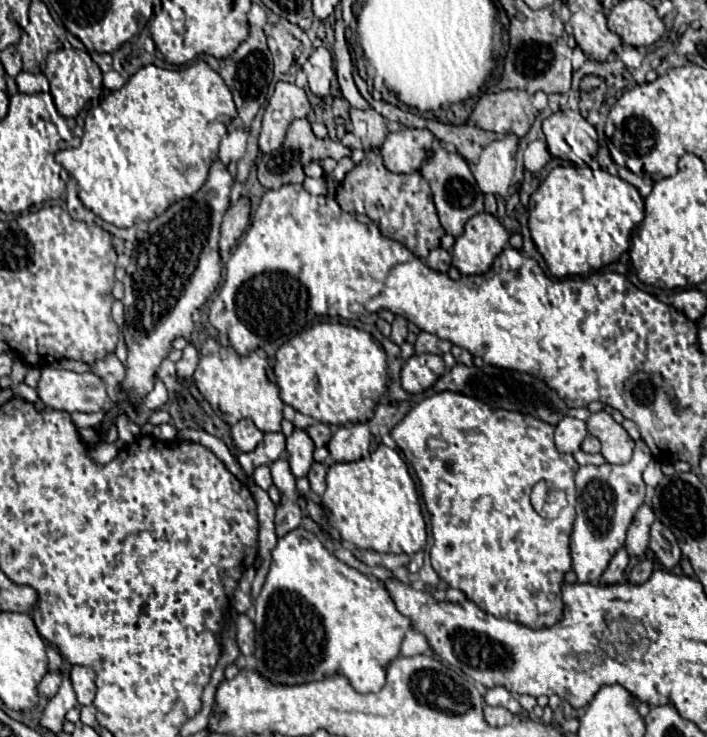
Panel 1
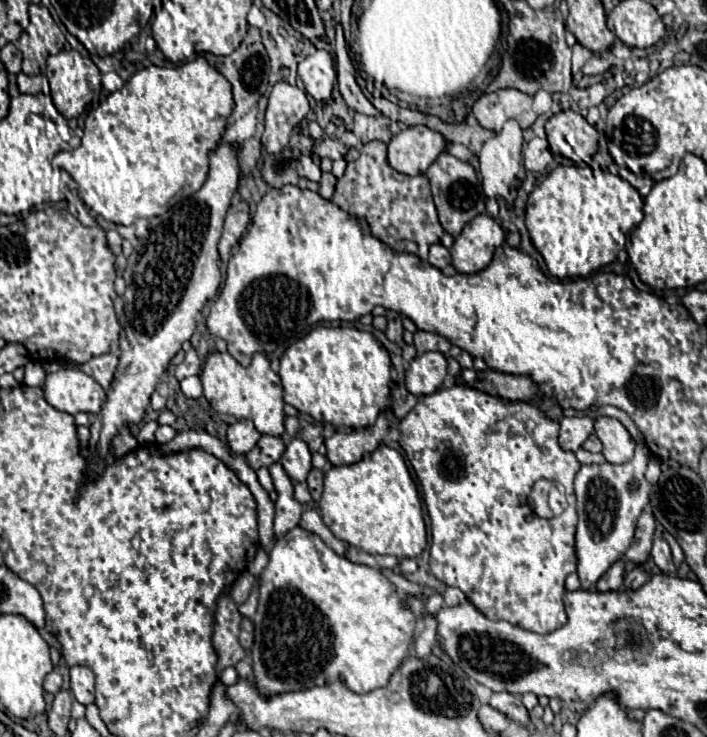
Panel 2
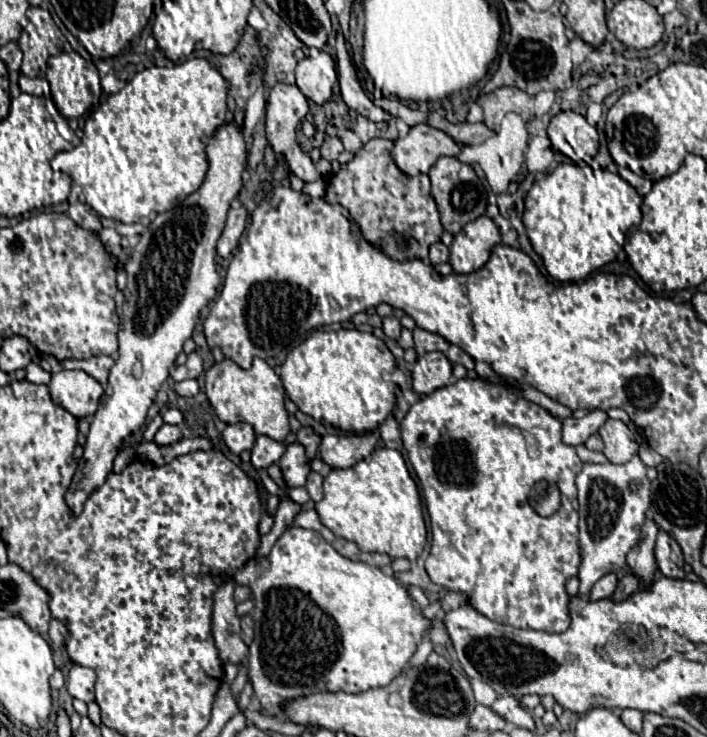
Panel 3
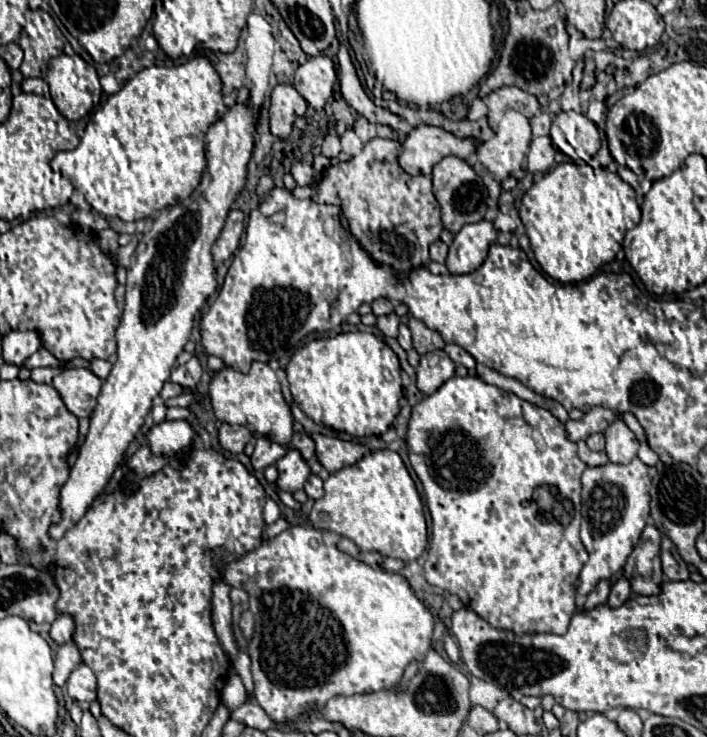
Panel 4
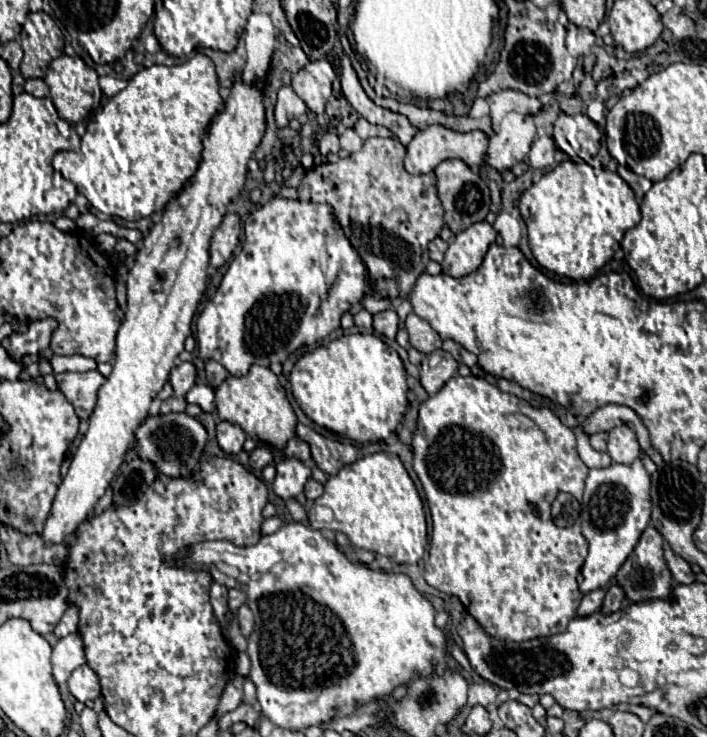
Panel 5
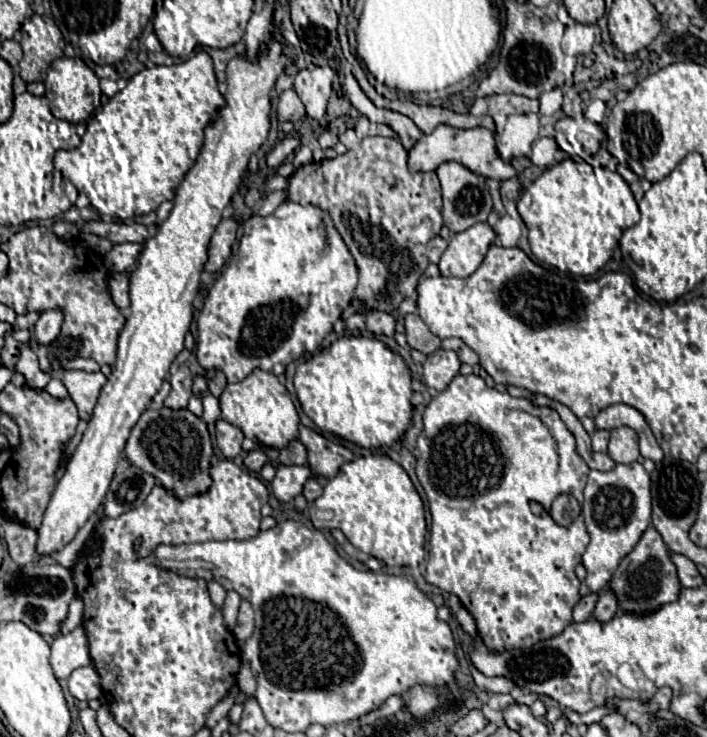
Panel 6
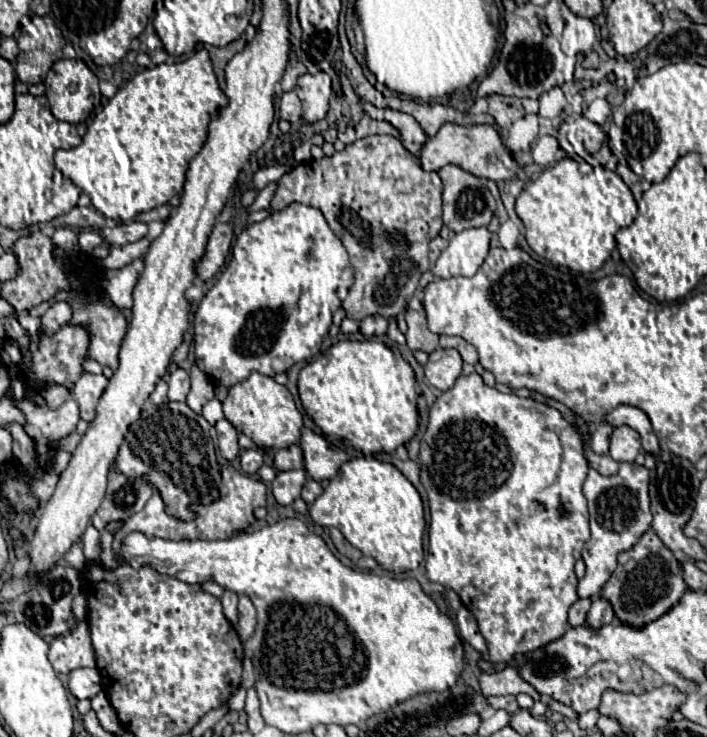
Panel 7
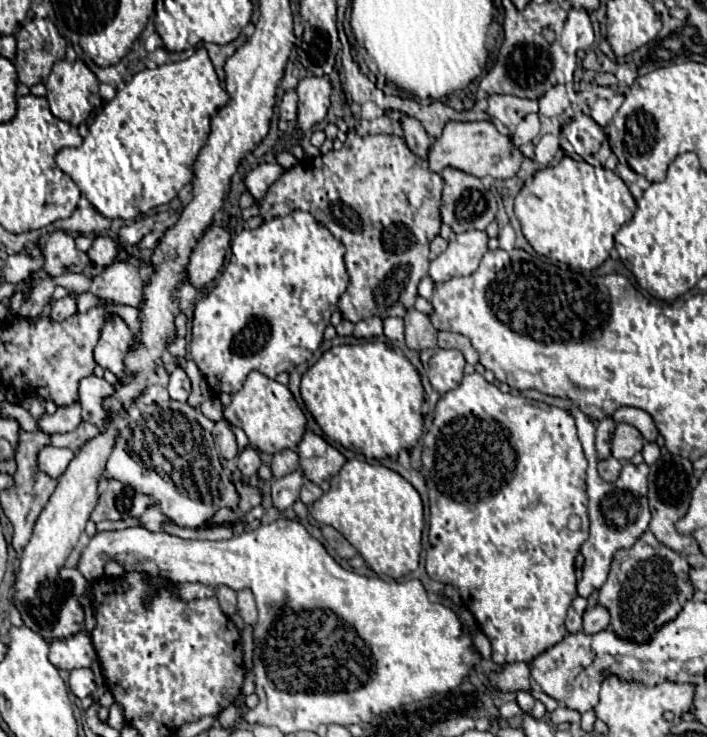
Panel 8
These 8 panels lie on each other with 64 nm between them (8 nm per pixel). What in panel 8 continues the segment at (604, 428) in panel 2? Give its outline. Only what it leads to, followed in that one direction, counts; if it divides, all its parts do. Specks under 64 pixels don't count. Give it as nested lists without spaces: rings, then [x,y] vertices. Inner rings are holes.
[[[620,424],[612,438],[612,456],[618,460],[630,460],[644,446],[644,438],[630,424]]]

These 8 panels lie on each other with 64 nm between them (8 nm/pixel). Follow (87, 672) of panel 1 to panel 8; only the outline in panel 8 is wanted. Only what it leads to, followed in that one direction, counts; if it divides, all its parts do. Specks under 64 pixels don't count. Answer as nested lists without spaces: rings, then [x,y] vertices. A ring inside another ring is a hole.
[[[76,668],[70,672],[70,690],[78,696],[78,698],[86,698],[96,690],[96,682],[92,676],[90,668]]]

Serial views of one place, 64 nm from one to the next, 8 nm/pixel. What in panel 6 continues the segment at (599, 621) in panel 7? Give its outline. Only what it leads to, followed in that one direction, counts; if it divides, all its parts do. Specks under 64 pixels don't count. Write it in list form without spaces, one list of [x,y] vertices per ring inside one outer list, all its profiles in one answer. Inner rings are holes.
[[[602,590],[598,594],[598,602],[596,608],[592,612],[592,616],[596,616],[596,620],[604,622],[604,620],[612,620],[612,616],[616,616],[618,606],[616,606],[616,596],[610,590]]]

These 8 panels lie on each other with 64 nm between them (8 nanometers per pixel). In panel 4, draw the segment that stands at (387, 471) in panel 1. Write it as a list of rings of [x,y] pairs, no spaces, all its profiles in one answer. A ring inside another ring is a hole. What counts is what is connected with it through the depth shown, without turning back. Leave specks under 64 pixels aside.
[[[392,450],[370,452],[356,464],[330,474],[324,482],[324,496],[310,512],[310,524],[354,540],[360,550],[376,550],[402,562],[420,558],[428,544],[422,500],[402,458]],[[320,510],[330,514],[326,522],[320,520]]]

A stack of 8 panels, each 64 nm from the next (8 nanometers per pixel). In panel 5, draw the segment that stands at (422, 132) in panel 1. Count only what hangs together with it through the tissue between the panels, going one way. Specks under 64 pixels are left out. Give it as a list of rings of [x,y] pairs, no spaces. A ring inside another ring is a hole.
[[[430,126],[426,130],[416,132],[414,140],[406,148],[404,166],[410,174],[426,174],[432,172],[440,162],[448,158],[458,158],[466,162],[470,168],[480,168],[486,164],[486,150],[488,150],[488,136],[480,130],[476,132],[456,132],[444,126]]]

